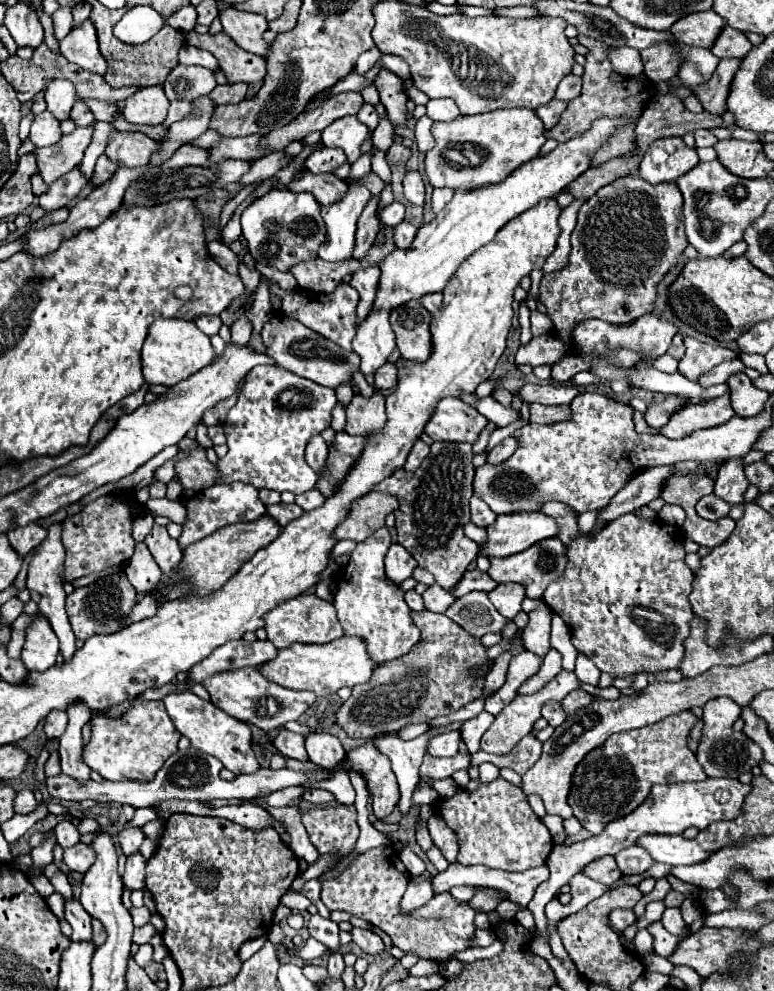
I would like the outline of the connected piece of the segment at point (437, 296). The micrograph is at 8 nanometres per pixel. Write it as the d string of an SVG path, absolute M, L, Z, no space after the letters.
M430 293L430 295L426 295L426 297L420 297L420 303L422 303L430 313L434 313L434 311L440 307L440 303L442 303L442 293Z

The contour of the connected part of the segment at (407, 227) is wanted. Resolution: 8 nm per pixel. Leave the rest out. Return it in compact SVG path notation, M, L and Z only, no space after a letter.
M402 221L402 223L396 227L396 231L394 231L396 247L398 247L398 249L408 249L408 247L412 245L412 239L414 239L416 231L418 231L418 227L410 225L408 221Z

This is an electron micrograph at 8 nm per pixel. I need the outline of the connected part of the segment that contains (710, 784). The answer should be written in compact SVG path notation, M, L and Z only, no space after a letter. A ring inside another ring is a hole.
M706 779L702 783L676 783L676 785L654 785L652 793L646 797L646 801L634 811L630 813L630 817L622 817L612 821L610 825L606 825L606 829L600 835L592 835L586 841L578 841L572 845L554 845L550 857L546 859L546 865L550 869L550 879L544 881L542 885L538 885L534 899L528 903L528 911L534 915L534 923L538 927L538 933L542 937L546 935L546 915L544 915L544 907L550 899L554 899L556 891L564 885L568 885L568 881L580 873L590 861L604 857L604 855L616 855L618 851L634 845L638 841L638 837L642 835L680 835L684 833L688 827L698 827L698 829L706 829L712 821L720 821L720 819L734 819L740 815L740 807L744 803L744 797L752 791L750 785L740 783L738 779ZM726 787L728 789L728 801L720 803L716 799L716 791Z

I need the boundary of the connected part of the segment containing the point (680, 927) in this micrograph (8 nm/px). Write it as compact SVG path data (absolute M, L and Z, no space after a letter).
M672 907L672 909L666 909L662 913L662 925L668 933L674 933L674 935L684 935L684 927L686 923L682 921L682 915L680 915L680 909Z

